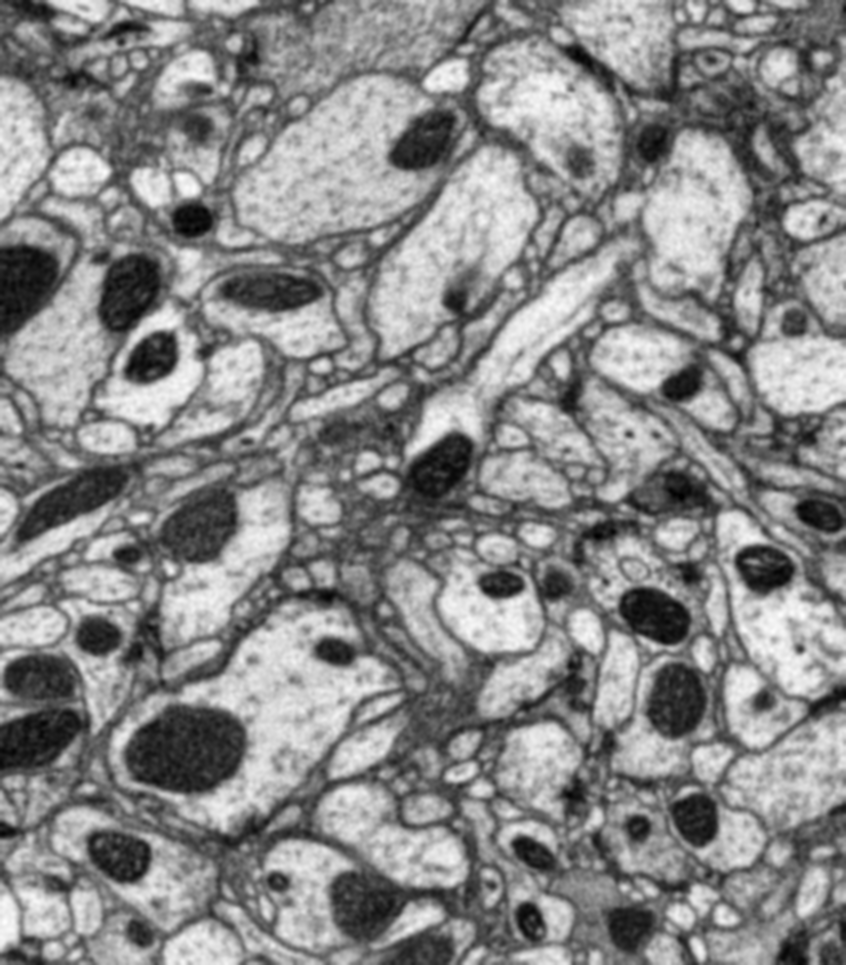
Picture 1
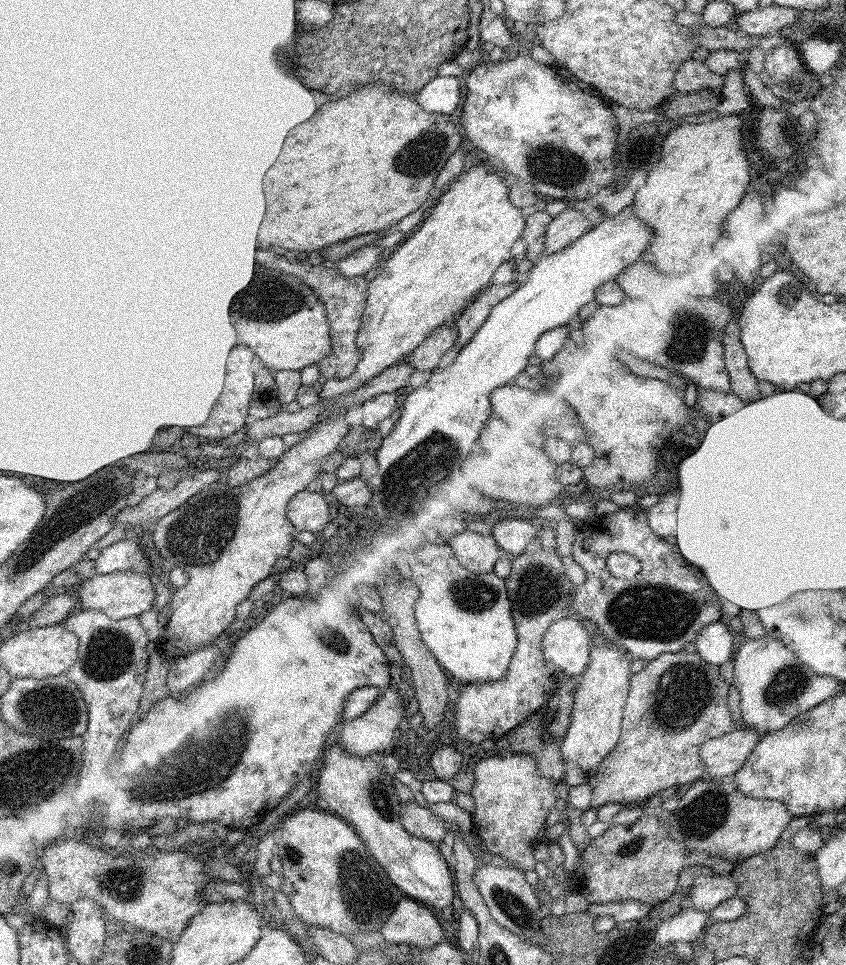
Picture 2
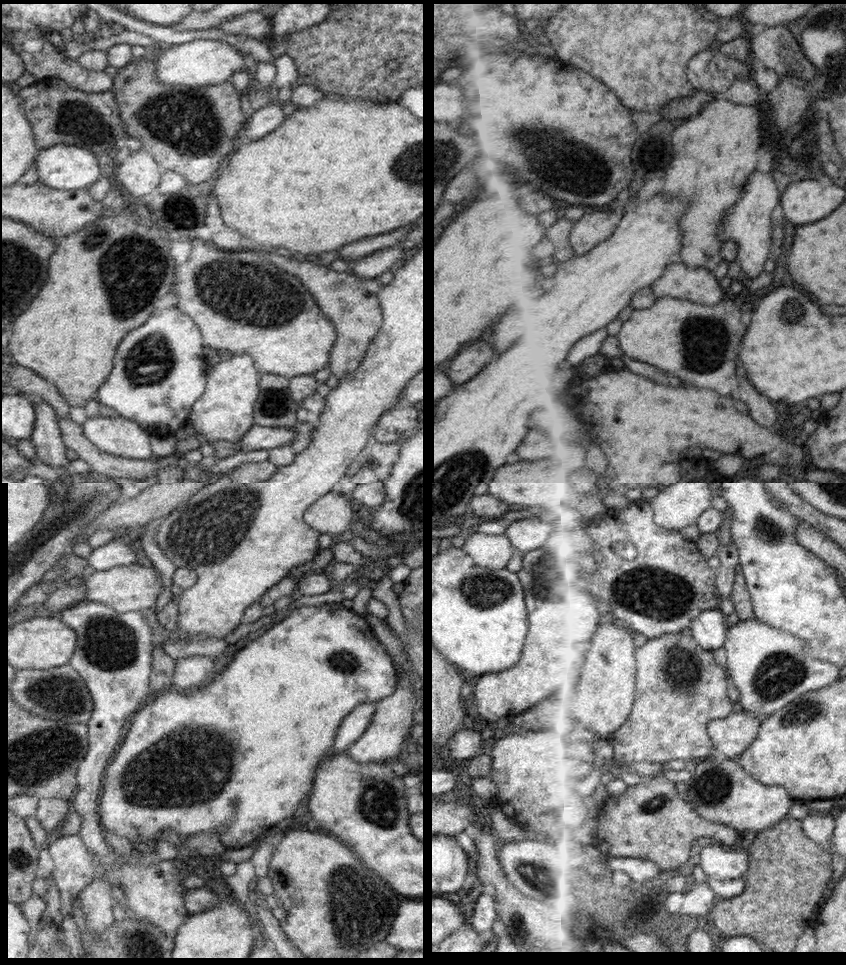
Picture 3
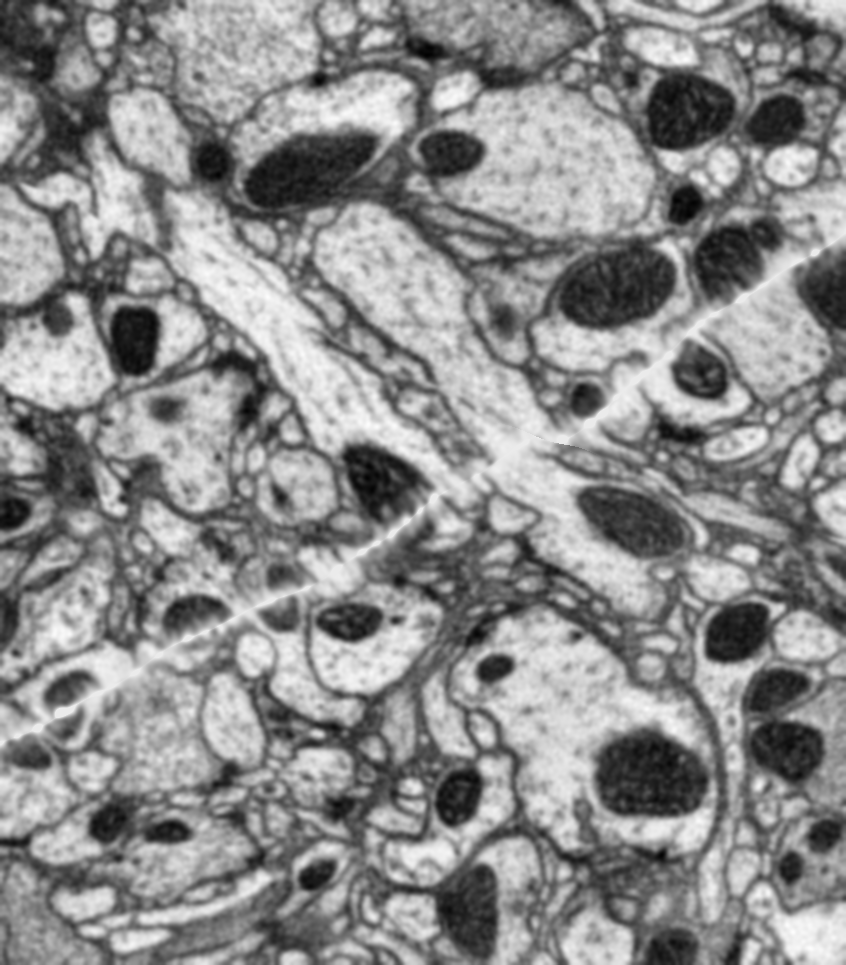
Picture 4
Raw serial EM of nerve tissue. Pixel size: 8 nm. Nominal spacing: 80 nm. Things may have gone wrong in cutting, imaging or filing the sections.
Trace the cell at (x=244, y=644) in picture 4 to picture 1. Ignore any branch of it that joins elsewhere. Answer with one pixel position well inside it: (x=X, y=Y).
(x=584, y=627)

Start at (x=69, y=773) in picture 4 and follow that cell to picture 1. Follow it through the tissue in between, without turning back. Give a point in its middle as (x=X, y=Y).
(x=710, y=761)

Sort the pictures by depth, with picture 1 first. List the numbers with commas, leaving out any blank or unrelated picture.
1, 2, 3, 4

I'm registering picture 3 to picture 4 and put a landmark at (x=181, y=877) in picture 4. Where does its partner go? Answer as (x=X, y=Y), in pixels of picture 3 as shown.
(x=653, y=849)

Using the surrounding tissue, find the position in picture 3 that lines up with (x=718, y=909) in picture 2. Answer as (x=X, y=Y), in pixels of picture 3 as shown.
(x=725, y=885)

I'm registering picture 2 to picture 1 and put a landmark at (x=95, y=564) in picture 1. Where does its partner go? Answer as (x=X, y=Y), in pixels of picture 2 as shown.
(x=110, y=575)

